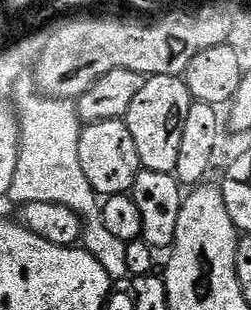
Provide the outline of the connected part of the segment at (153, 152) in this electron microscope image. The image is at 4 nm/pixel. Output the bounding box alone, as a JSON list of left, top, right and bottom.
[124,75,191,175]

